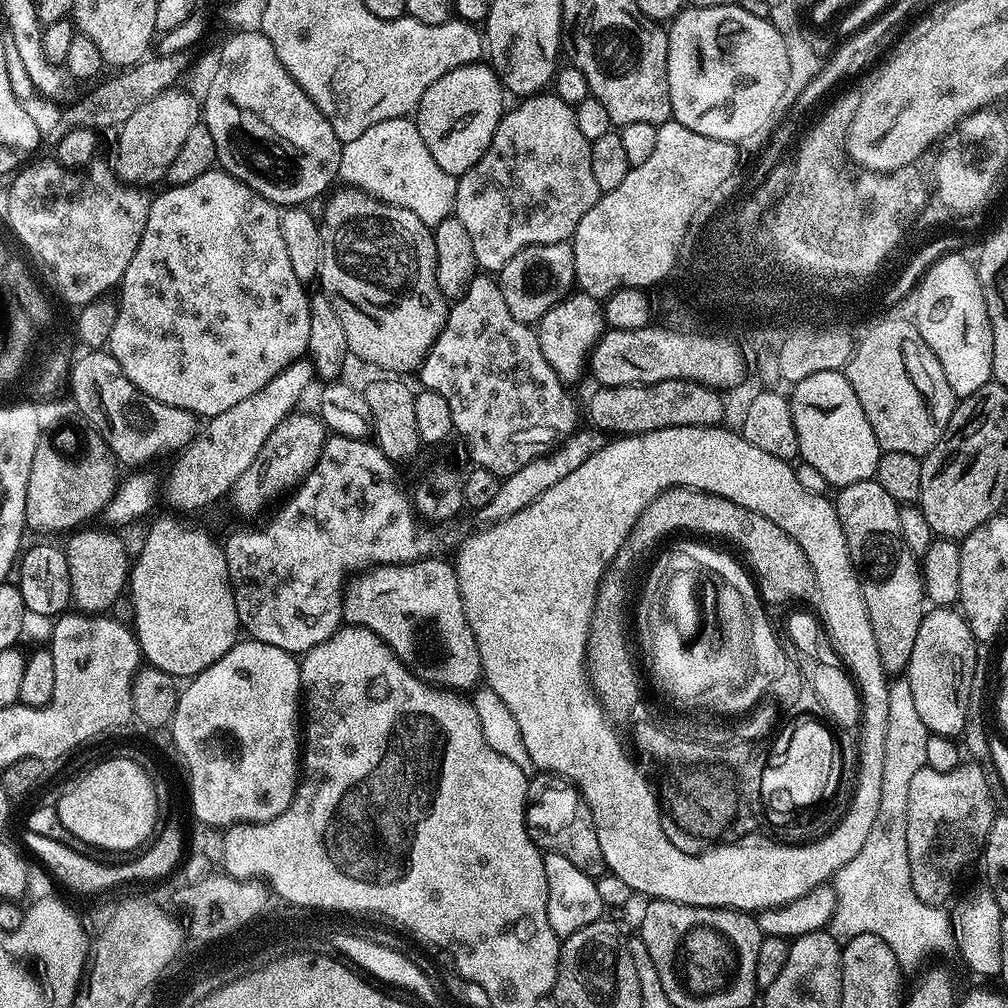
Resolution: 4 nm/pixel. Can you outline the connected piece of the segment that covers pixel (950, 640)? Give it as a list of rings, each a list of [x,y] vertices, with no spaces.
[[[936,606],[925,611],[922,622],[918,626],[918,638],[914,638],[914,650],[910,650],[906,678],[910,682],[910,690],[914,693],[914,706],[922,722],[926,722],[929,733],[933,736],[956,738],[963,733],[966,726],[968,702],[973,699],[972,682],[977,679],[975,660],[978,653],[978,642],[972,636],[970,626],[963,615],[952,606]]]

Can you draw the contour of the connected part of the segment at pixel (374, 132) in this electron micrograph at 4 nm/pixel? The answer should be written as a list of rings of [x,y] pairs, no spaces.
[[[399,116],[386,122],[378,122],[378,126],[370,126],[366,134],[358,134],[358,138],[347,141],[340,149],[340,175],[339,179],[358,188],[365,189],[384,200],[387,204],[397,204],[410,214],[418,214],[422,222],[435,226],[453,215],[456,207],[457,177],[451,176],[438,162],[434,162],[434,154],[426,150],[426,142],[422,142],[422,134],[418,134],[415,119]]]

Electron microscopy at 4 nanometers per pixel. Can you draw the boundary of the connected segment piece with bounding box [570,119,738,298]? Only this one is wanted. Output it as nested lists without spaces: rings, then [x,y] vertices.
[[[670,119],[666,123],[657,127],[658,143],[654,146],[654,151],[650,153],[650,159],[641,164],[633,164],[628,169],[626,179],[620,183],[614,190],[603,193],[600,201],[594,206],[590,206],[590,210],[586,210],[586,214],[582,214],[582,222],[578,222],[576,232],[570,241],[572,245],[572,253],[574,254],[574,270],[576,271],[576,284],[579,291],[586,293],[587,296],[597,298],[606,298],[612,292],[616,292],[619,288],[639,288],[641,290],[651,289],[651,284],[659,285],[666,278],[668,265],[678,258],[676,252],[680,248],[680,243],[684,240],[684,231],[688,228],[688,219],[696,212],[696,204],[700,204],[707,198],[711,192],[716,192],[725,187],[731,181],[733,173],[737,171],[736,166],[736,148],[735,143],[726,140],[715,140],[714,138],[706,138],[706,134],[694,134],[694,130],[690,130],[686,126],[682,126],[677,120]]]

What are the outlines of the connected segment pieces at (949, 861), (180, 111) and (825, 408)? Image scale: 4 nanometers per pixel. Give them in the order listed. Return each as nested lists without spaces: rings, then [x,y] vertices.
[[[961,762],[954,770],[945,772],[939,772],[926,766],[922,770],[918,770],[918,774],[914,774],[914,778],[910,781],[906,842],[908,843],[910,878],[914,886],[914,894],[918,894],[918,898],[922,898],[922,902],[944,906],[953,899],[952,891],[956,888],[956,879],[959,878],[960,871],[975,856],[977,859],[981,855],[984,839],[988,836],[993,819],[994,809],[990,790],[986,790],[986,778],[976,764]]]
[[[164,91],[150,98],[145,105],[138,107],[126,122],[119,126],[120,141],[116,144],[116,165],[114,171],[128,186],[148,186],[163,181],[168,174],[170,162],[178,158],[182,142],[190,135],[190,130],[201,123],[202,104],[188,92]]]
[[[843,371],[810,374],[810,378],[802,378],[802,382],[791,385],[791,391],[790,403],[794,430],[797,431],[799,459],[804,459],[826,483],[836,484],[837,489],[850,486],[854,482],[873,479],[880,461],[880,447],[874,438],[874,430],[870,430],[870,422],[866,422],[866,414],[862,414],[858,394],[854,394],[854,386],[850,386]]]

